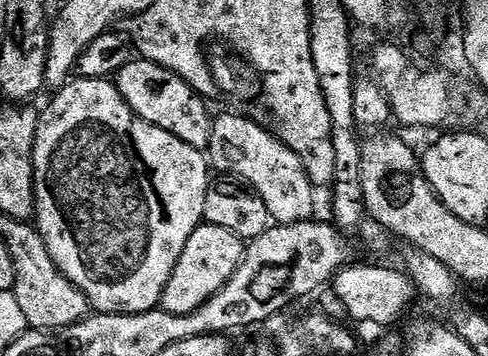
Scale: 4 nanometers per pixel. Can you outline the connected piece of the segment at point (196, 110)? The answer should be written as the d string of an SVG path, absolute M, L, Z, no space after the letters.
M132 58L118 71L116 83L126 105L144 118L144 122L160 126L160 130L168 130L168 134L180 138L180 142L188 142L188 146L199 150L209 149L214 120L206 109L207 101L192 86L188 86L184 78L151 60Z

